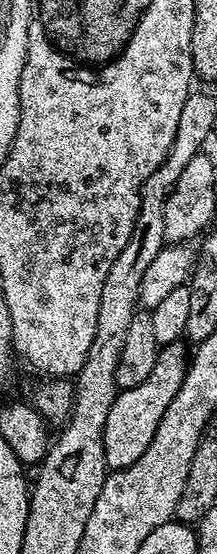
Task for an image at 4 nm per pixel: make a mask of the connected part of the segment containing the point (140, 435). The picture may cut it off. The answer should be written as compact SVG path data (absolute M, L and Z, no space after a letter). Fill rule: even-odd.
M182 339L166 342L158 349L155 365L147 379L138 386L120 389L116 393L113 405L109 408L108 419L105 420L105 433L102 436L108 469L120 470L128 467L145 454L145 449L149 448L153 436L156 435L161 416L165 414L184 382L190 359L188 345Z

